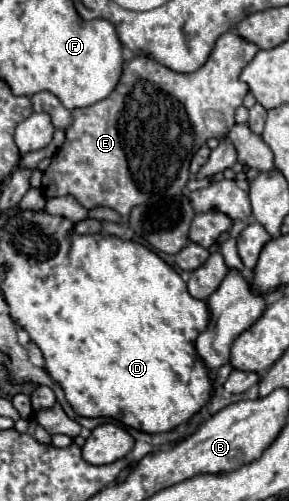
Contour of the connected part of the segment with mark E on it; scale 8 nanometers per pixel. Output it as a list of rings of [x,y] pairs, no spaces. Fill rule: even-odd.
[[[226,32],[218,38],[210,58],[192,74],[174,72],[146,56],[136,56],[124,64],[122,78],[114,92],[88,108],[72,110],[74,122],[66,130],[66,140],[54,154],[42,176],[42,192],[46,198],[74,196],[84,208],[108,206],[120,216],[128,216],[132,206],[144,204],[150,196],[178,196],[186,186],[192,154],[206,144],[208,138],[222,140],[234,126],[236,108],[248,94],[248,84],[240,80],[242,70],[256,56],[258,46],[238,32]]]

